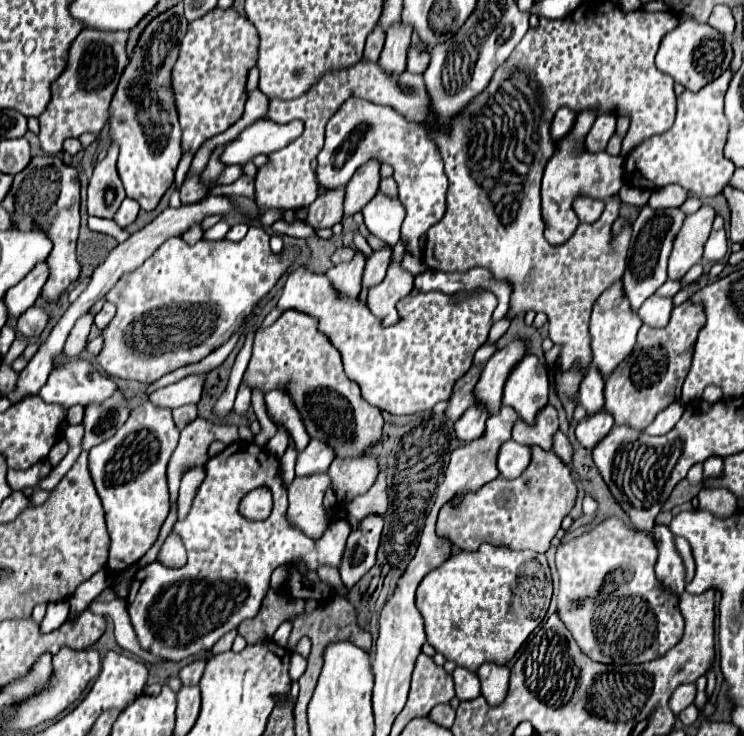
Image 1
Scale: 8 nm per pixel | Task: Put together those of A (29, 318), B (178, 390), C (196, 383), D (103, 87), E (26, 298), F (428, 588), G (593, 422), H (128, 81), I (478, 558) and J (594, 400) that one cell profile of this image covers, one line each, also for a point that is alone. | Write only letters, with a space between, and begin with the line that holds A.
A
B C
D
E
F I
G
H
J

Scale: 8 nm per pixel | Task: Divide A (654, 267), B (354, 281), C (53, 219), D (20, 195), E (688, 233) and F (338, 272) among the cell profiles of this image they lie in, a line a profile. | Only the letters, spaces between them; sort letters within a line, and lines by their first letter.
A
B F
C D
E

